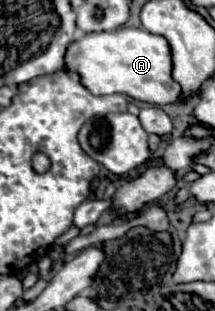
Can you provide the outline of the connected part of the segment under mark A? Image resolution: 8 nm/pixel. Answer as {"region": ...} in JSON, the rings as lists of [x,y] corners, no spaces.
{"region":[[[121,27],[117,31],[105,33],[87,33],[81,39],[73,41],[65,55],[65,65],[81,75],[81,83],[93,95],[111,95],[125,93],[131,99],[145,101],[151,105],[169,105],[185,103],[181,85],[173,81],[173,61],[171,49],[165,37],[153,35],[137,27]]]}

